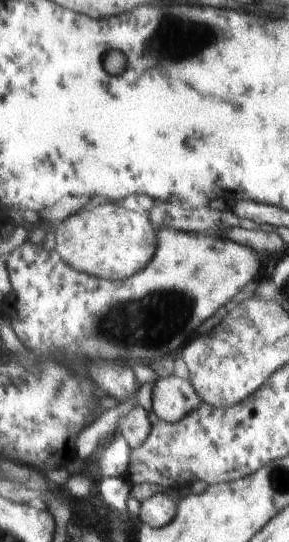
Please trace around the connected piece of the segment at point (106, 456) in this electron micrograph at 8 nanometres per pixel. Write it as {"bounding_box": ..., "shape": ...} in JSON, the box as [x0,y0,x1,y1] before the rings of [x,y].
{"bounding_box":[98,433,131,478],"shape":[[[119,433],[111,444],[107,445],[98,460],[99,474],[104,477],[127,478],[131,468],[131,443],[123,433]]]}

